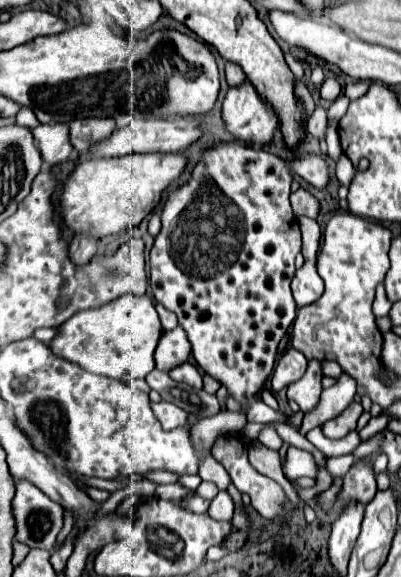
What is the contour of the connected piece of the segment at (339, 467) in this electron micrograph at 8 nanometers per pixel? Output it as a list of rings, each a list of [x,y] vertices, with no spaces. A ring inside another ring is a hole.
[[[353,454],[339,456],[339,458],[329,458],[329,460],[327,460],[327,468],[329,468],[329,472],[331,472],[333,476],[343,478],[343,476],[347,474],[347,470],[351,468],[353,460],[355,460],[355,456],[353,456]]]

